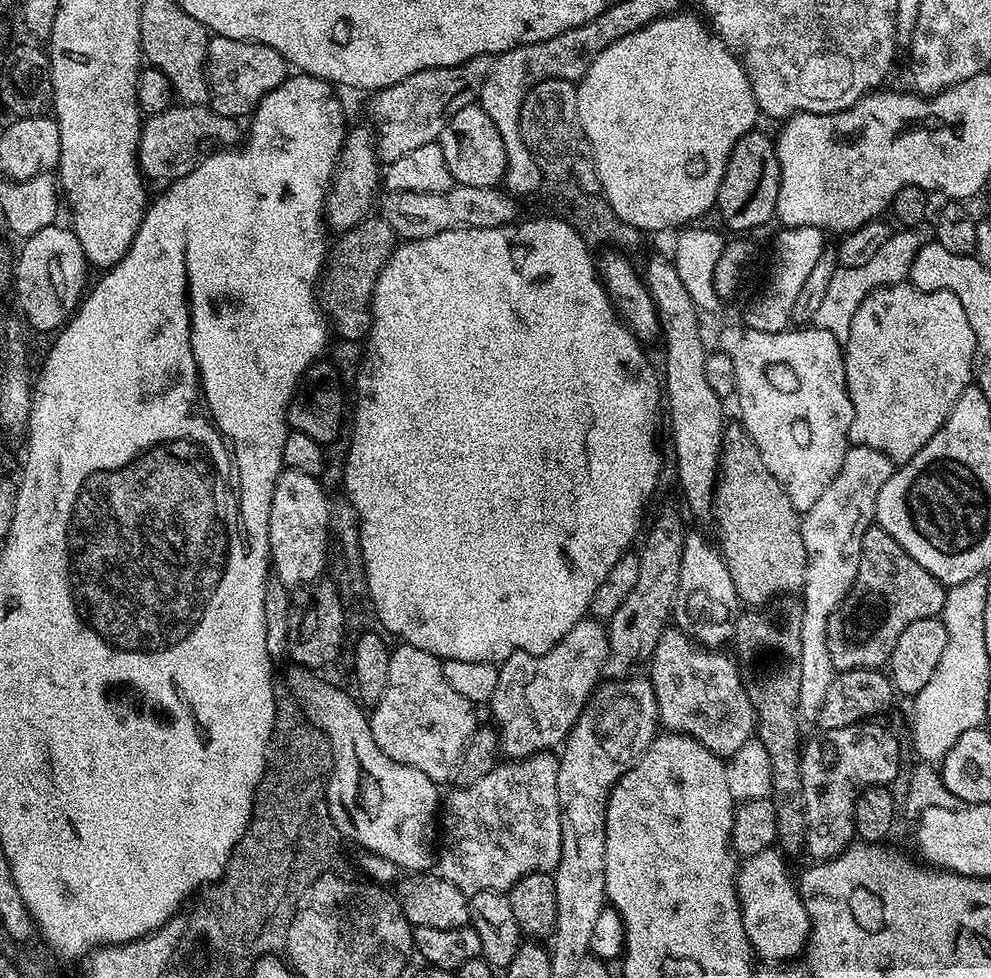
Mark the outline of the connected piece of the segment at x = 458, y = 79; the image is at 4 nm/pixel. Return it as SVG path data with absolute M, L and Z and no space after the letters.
M488 54L472 56L454 66L418 70L394 86L371 93L367 119L376 134L377 157L387 165L402 158L402 154L410 154L410 150L418 150L418 146L439 141L443 128L454 114L477 103L492 62L493 57Z

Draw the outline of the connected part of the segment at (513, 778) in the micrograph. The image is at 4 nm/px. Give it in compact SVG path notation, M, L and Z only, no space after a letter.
M555 751L536 752L532 756L497 763L490 774L478 778L478 782L453 787L453 792L442 800L444 824L442 820L438 828L439 875L458 886L458 890L471 894L507 893L526 874L555 873L562 854L562 822L558 806L559 769L560 761Z

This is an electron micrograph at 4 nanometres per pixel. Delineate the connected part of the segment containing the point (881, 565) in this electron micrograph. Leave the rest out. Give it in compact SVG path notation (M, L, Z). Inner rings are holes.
M870 527L862 538L862 554L858 574L846 598L830 614L826 630L826 646L836 672L851 668L883 669L887 665L894 642L910 622L939 617L944 610L945 585L940 584L886 530Z

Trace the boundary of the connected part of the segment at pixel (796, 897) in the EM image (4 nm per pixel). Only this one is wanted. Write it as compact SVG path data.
M767 848L747 857L736 873L736 901L740 903L746 938L751 951L768 960L788 960L799 952L801 955L812 935L812 923L804 900L794 880L788 877L783 858L779 851Z

